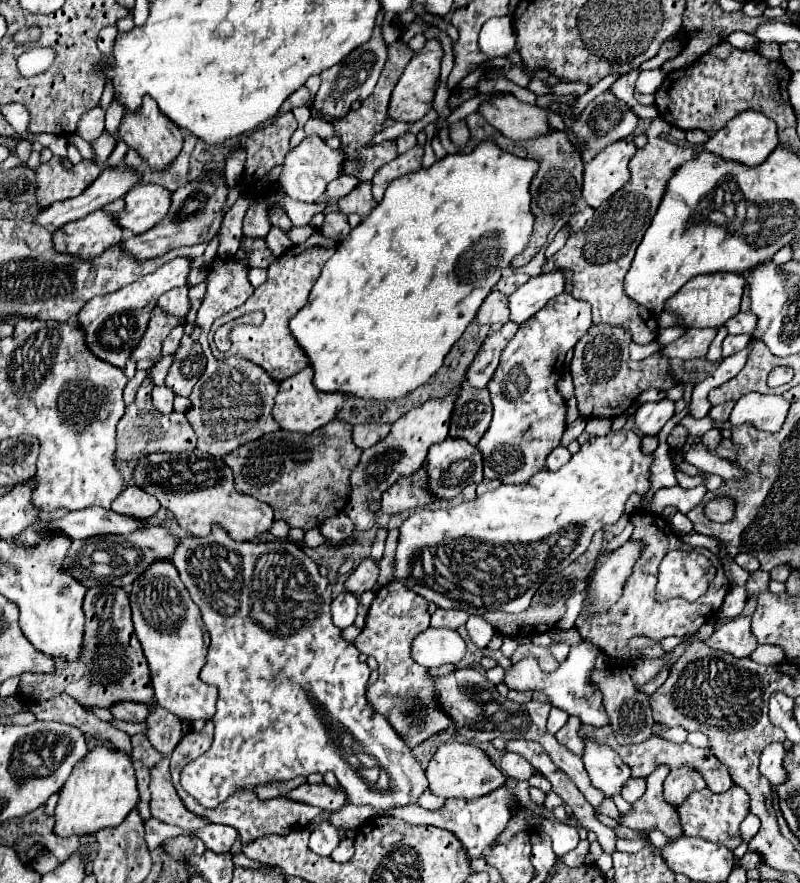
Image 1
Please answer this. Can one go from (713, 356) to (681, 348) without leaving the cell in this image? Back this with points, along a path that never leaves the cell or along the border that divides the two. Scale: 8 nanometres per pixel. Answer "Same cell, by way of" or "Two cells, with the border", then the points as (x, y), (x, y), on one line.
Two cells, with the border (706, 358), (709, 347), (713, 340), (715, 339), (715, 337), (717, 336), (717, 329)

